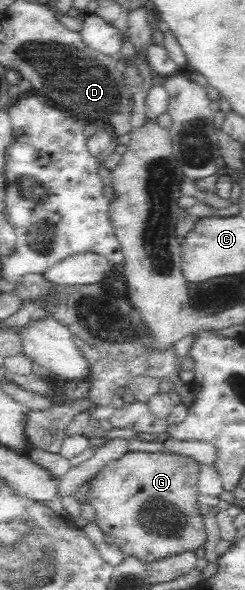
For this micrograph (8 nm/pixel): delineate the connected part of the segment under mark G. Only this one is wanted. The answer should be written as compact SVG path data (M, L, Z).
M130 451L107 464L88 482L88 491L83 496L94 508L94 522L104 534L113 537L122 553L147 564L184 551L195 551L204 545L207 537L203 515L197 508L199 463L182 454Z

